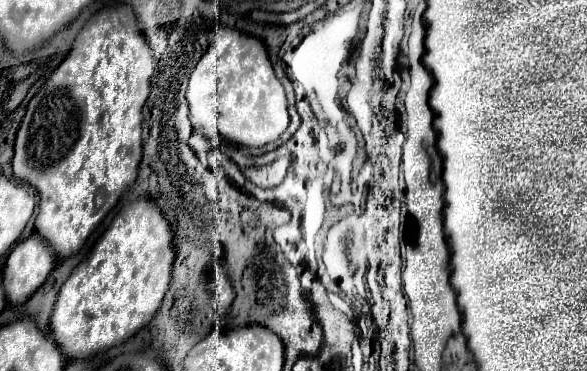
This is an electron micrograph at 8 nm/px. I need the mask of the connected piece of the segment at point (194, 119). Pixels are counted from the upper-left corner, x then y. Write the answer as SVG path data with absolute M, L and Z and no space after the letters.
M218 25L213 44L197 62L187 88L189 118L195 130L215 130L229 142L241 146L265 146L277 140L289 126L287 98L275 78L265 44L249 34Z

